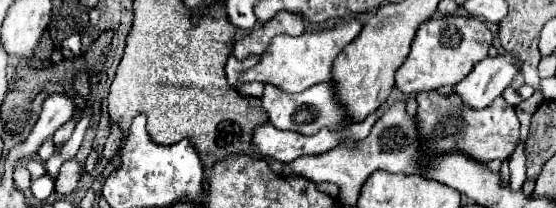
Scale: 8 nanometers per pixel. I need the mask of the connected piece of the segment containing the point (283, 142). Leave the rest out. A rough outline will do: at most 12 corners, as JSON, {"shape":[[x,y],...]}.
{"shape":[[254,128],[252,146],[286,164],[300,156],[328,152],[340,136]]}

